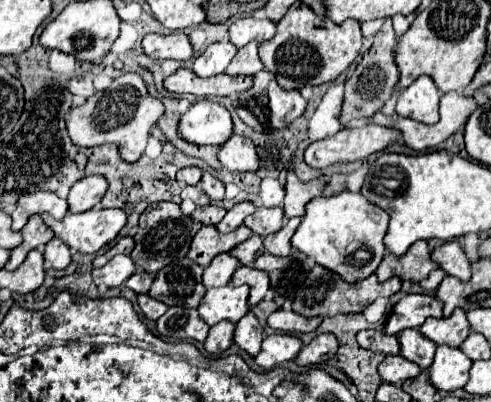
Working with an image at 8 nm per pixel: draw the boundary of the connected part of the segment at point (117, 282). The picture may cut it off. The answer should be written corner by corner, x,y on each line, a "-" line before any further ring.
117,254
103,268
93,270
93,280
95,280
95,284
105,284
109,288
115,288
115,286
121,286
135,272
137,272
137,266
131,260
131,256

